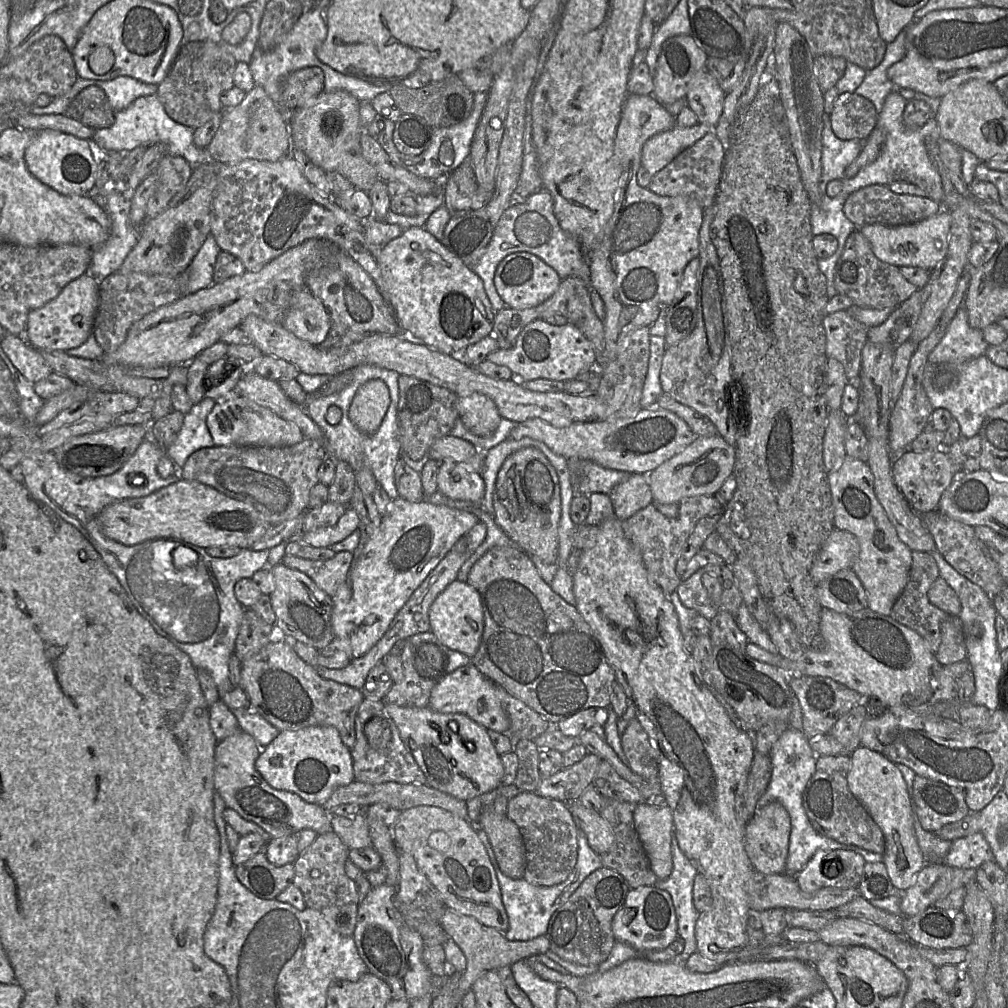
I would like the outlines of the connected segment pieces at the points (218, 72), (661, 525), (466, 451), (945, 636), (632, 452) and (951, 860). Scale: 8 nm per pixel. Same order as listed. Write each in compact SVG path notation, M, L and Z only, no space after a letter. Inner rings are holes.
M213 41L183 43L157 89L167 115L175 122L193 129L203 126L223 110L220 96L234 86L236 64L234 56Z
M699 495L683 499L678 504L678 515L668 518L657 510L654 503L622 521L625 536L638 548L648 573L649 581L656 584L666 595L676 591L681 580L676 572L676 564L682 548L702 517L715 510L721 510L721 505L715 496Z
M451 435L435 440L428 451L428 457L436 461L452 459L480 473L484 468L484 453L470 442Z
M949 616L941 624L941 644L936 659L942 666L966 659L967 649L963 627L957 617Z
M642 408L630 418L574 422L565 427L556 427L540 418L533 418L518 423L510 432L511 439L525 437L543 442L554 453L567 459L589 460L605 468L633 474L649 474L683 451L696 438L683 419L663 408Z
M977 832L954 840L944 863L955 868L976 869L993 859L993 852L986 838L981 832Z

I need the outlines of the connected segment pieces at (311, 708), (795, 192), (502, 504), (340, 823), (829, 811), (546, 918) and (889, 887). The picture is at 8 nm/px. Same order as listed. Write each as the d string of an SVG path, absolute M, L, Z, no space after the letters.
M284 637L282 640L271 641L258 653L242 662L239 686L246 692L249 706L279 731L298 730L310 726L333 726L339 731L343 744L351 749L356 741L356 714L365 698L362 691L321 677L317 667L307 664L297 655L291 640L293 638Z
M769 75L752 104L740 117L733 140L725 149L714 201L715 216L710 237L717 251L724 283L732 375L742 396L733 466L736 489L724 506L715 531L737 558L754 572L770 610L777 617L791 622L806 648L814 648L819 641L823 608L810 570L834 529L829 473L823 461L829 410L826 398L828 357L822 319L828 294L826 277L818 267L812 245L812 204L803 186L790 142L779 133L783 115L777 84Z
M527 447L507 457L497 474L493 507L495 523L523 551L546 564L558 562L558 527L562 512L560 482L555 468L539 449Z
M363 812L352 816L331 817L332 830L349 849L372 846L369 828Z
M850 755L817 756L816 770L803 792L803 807L816 831L842 844L854 845L877 854L885 852L885 838L866 808L851 793L847 774Z
M477 828L477 834L482 841L490 861L495 869L497 880L500 886L502 902L505 907L509 927L504 934L510 941L529 941L545 935L548 924L553 913L561 907L580 886L580 884L595 870L602 867L600 855L591 849L585 834L578 829L577 861L574 869L568 878L554 886L536 886L528 883L525 879L512 879L506 876L498 866L492 846L486 832Z
M866 862L865 863L862 878L858 886L858 889L859 889L860 895L865 899L867 899L868 901L886 898L895 892L903 892L903 891L898 891L892 884L884 862Z

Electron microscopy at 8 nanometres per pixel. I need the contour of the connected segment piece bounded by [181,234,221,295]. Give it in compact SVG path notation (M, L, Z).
M210 234L204 241L188 269L182 273L186 278L186 294L193 294L213 284L216 259L221 252L215 238Z

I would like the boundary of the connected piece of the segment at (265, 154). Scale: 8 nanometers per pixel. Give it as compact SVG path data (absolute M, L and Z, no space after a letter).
M255 85L240 104L226 109L217 132L206 148L208 160L217 164L234 164L248 159L274 162L290 154L287 117L261 86Z

